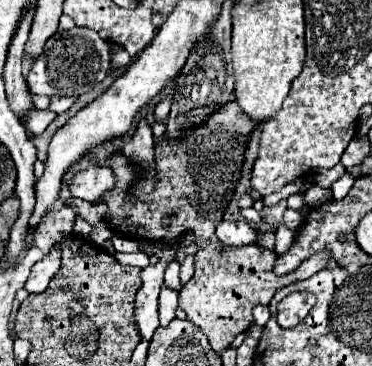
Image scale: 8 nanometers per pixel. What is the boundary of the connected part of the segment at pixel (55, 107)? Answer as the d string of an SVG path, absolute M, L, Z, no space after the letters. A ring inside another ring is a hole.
M53 96L51 98L51 110L57 112L57 114L63 114L63 112L67 112L75 104L75 100L77 98L59 98L59 96Z

